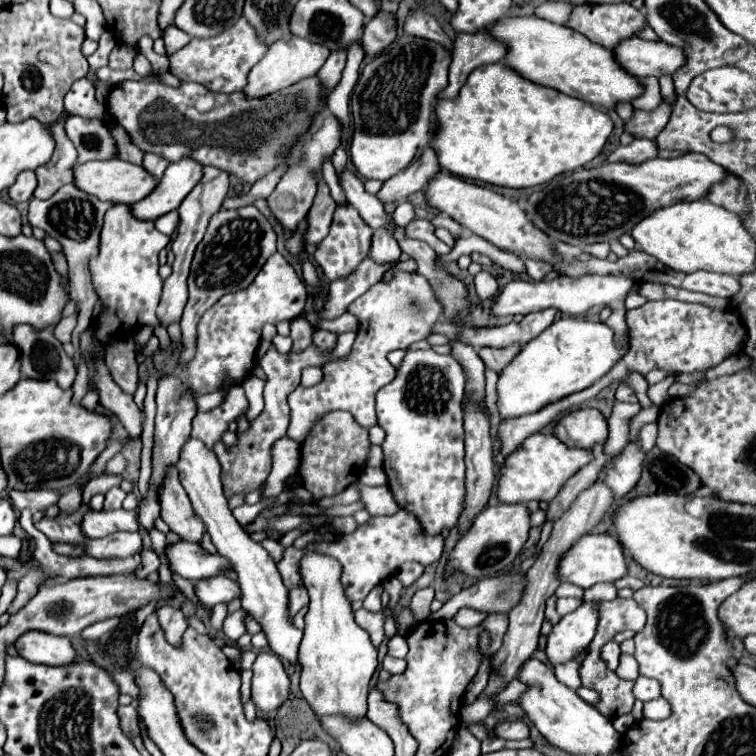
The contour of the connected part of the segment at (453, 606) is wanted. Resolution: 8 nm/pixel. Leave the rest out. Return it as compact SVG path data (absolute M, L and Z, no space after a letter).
M498 575L490 579L480 579L472 587L462 589L454 597L450 597L440 611L430 613L428 619L448 621L460 607L472 607L484 613L504 613L504 609L512 609L512 603L518 601L524 587L524 575Z

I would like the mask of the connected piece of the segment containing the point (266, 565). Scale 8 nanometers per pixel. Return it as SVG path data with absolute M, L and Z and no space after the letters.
M190 437L190 441L184 445L184 451L180 453L178 471L180 471L180 483L186 489L196 515L204 521L206 531L212 537L212 543L216 545L218 553L230 561L232 569L238 575L242 607L262 625L270 649L278 657L292 661L294 667L298 669L296 653L302 641L302 631L288 623L288 589L282 583L282 577L276 569L276 561L268 555L268 551L260 543L252 541L250 535L244 531L244 527L232 517L228 499L224 497L222 491L222 477L220 477L222 471L216 455L210 449L206 449L200 441Z

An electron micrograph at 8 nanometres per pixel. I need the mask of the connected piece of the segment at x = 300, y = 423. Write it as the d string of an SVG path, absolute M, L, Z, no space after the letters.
M396 271L390 281L378 281L362 297L350 303L346 311L358 319L356 341L352 345L348 359L326 363L322 367L324 379L318 385L314 387L298 385L288 397L290 405L288 437L298 439L300 443L304 441L304 435L310 431L312 423L320 415L334 409L352 413L356 423L360 423L362 427L374 425L376 423L374 395L378 389L388 385L396 375L396 369L390 365L386 355L394 349L408 349L412 343L424 341L432 333L434 325L440 321L442 305L422 275Z

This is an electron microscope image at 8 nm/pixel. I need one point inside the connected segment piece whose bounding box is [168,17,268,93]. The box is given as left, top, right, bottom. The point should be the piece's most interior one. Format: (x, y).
(221, 64)

